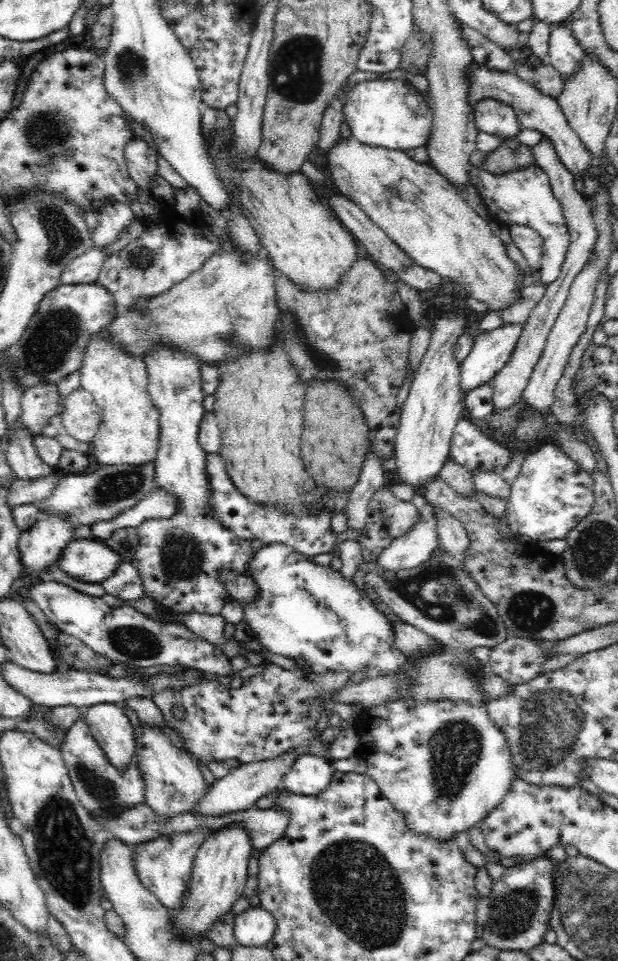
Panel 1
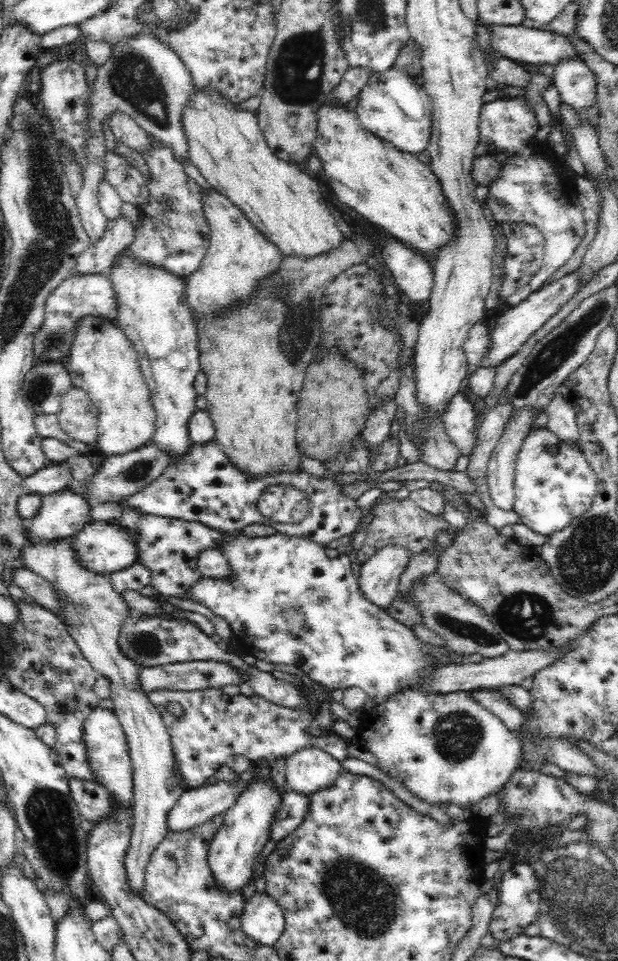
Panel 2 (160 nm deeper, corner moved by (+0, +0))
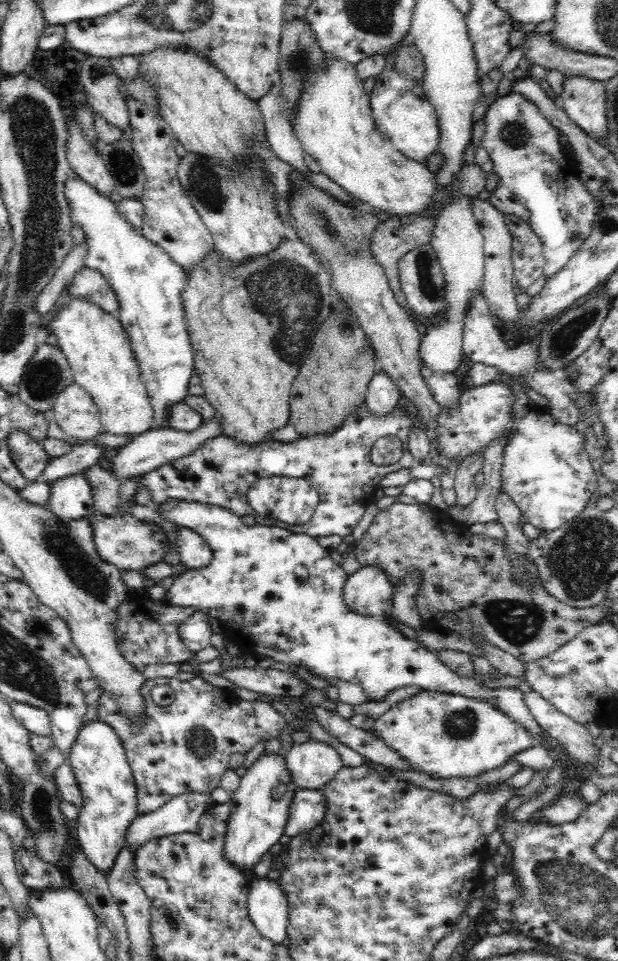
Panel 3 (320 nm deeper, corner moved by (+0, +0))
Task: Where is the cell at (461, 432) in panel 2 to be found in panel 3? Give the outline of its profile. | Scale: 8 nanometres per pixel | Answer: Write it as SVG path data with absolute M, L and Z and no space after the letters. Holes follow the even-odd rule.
M420 354L419 358L421 358L420 376L424 379L424 383L428 385L430 394L436 399L436 402L438 402L440 406L443 406L444 408L456 408L456 398L460 396L460 391L458 391L458 381L456 380L456 377L454 377L454 374L450 372L434 372L431 368L428 368L428 365L426 365L424 361L422 361Z

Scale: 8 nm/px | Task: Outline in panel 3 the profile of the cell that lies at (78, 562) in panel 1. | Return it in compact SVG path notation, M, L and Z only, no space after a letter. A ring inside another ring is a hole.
M95 511L88 516L92 525L94 539L100 559L116 566L116 569L138 570L164 562L170 548L168 535L153 522L140 520L130 512L121 512L114 516L104 516Z

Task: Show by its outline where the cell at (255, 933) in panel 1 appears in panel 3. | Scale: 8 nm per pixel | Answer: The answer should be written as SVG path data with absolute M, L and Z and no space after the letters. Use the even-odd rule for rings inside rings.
M252 878L249 884L248 913L260 934L276 945L287 942L288 899L276 880Z

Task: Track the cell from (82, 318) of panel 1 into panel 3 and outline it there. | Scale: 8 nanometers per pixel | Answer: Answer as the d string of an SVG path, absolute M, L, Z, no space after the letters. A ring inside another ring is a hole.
M84 267L75 274L74 282L69 288L72 297L96 302L96 305L108 313L117 314L119 311L118 297L99 270Z

